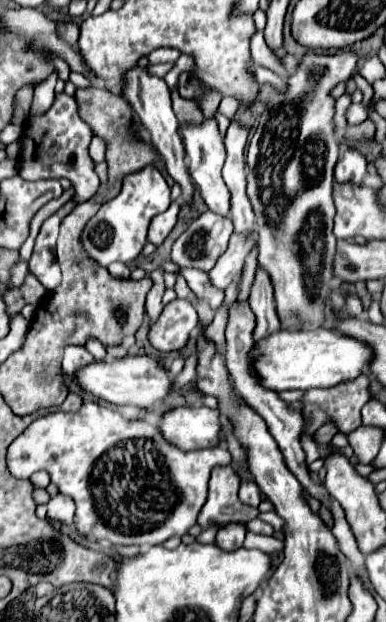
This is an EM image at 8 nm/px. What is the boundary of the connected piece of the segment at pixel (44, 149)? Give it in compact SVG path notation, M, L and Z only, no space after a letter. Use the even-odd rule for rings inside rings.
M56 94L56 100L52 104L52 108L32 120L30 126L24 128L22 134L22 146L24 140L32 140L32 144L26 148L22 148L20 154L20 176L24 180L42 180L42 178L68 178L72 180L72 186L76 188L76 196L74 200L80 204L88 198L92 198L100 186L100 180L94 172L94 162L88 156L88 146L92 140L92 130L86 122L82 122L82 118L78 116L76 110L76 100L68 94Z

